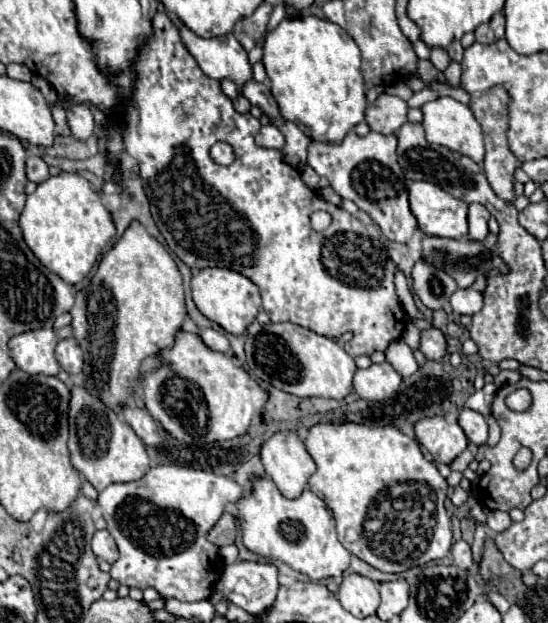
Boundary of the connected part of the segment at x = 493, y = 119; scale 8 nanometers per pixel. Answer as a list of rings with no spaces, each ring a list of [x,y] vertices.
[[[494,85],[488,93],[482,93],[480,97],[470,95],[470,107],[482,125],[484,131],[484,143],[486,143],[486,155],[484,155],[484,175],[492,187],[492,191],[504,199],[514,201],[514,171],[522,165],[522,161],[508,149],[508,93],[504,85]]]

